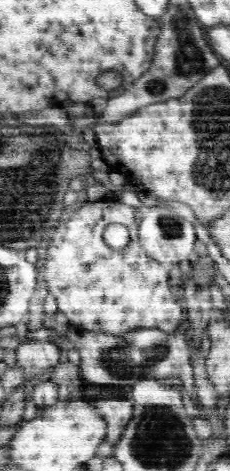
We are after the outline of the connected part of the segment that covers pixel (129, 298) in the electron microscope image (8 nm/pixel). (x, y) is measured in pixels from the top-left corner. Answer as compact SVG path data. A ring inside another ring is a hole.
M108 197L95 202L86 202L71 215L69 220L56 226L58 231L52 235L47 249L45 280L48 293L56 298L58 311L66 315L70 325L80 325L87 332L102 332L117 336L142 328L155 327L164 333L179 329L178 324L184 319L186 311L177 303L176 297L173 297L170 291L170 272L166 269L167 266L162 267L163 264L148 257L140 245L139 224L134 218L134 211L133 207L124 202ZM114 223L125 225L130 232L128 245L120 251L110 249L102 239L106 227Z

